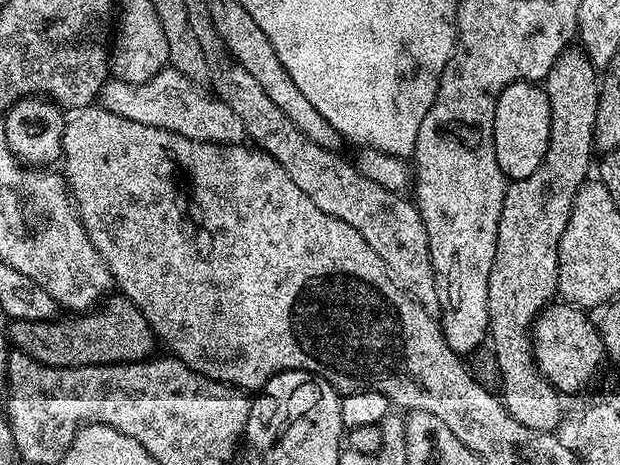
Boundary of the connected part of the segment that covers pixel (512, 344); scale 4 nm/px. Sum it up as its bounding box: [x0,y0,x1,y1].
[488,49,602,432]

